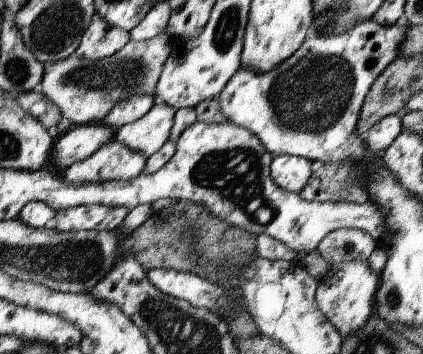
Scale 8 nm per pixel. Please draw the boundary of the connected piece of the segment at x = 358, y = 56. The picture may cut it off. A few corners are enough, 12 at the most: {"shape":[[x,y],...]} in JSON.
{"shape":[[406,23],[309,35],[242,67],[221,114],[273,157],[363,159],[355,132]]}

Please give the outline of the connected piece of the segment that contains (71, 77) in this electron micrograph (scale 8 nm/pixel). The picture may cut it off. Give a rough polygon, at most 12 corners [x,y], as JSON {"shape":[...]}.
{"shape":[[170,38],[130,39],[110,57],[72,55],[42,94],[72,126],[120,100],[156,97]]}

